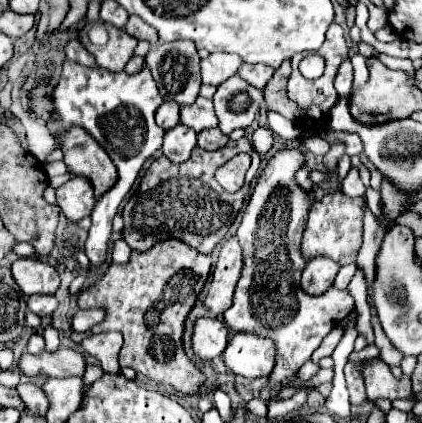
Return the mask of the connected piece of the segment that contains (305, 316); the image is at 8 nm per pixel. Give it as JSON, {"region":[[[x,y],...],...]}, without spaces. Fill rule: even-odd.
{"region":[[[297,149],[279,151],[263,169],[263,173],[255,185],[255,191],[249,199],[249,205],[243,211],[241,225],[237,229],[239,245],[243,249],[243,275],[237,283],[233,305],[223,313],[223,321],[229,329],[255,333],[255,335],[271,339],[275,343],[277,361],[269,375],[271,385],[279,385],[283,381],[293,379],[299,373],[299,369],[303,367],[303,363],[311,357],[311,353],[321,345],[323,337],[337,325],[337,317],[347,317],[355,309],[353,297],[349,295],[349,291],[339,291],[335,287],[329,287],[323,295],[315,297],[315,295],[307,295],[299,285],[301,271],[303,271],[301,237],[305,231],[309,205],[313,201],[313,193],[299,191],[299,187],[295,183],[295,173],[301,169],[303,161],[305,161],[305,157]]]}

